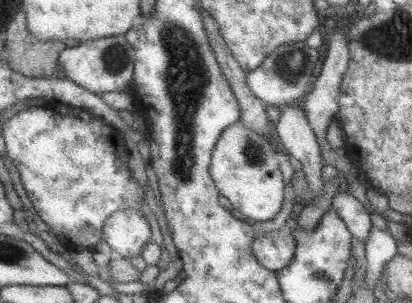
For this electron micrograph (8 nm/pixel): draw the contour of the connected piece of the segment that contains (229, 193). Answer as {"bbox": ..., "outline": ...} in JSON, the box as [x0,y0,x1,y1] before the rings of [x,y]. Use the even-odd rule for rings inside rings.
{"bbox":[209,119,284,221],"outline":[[[239,119],[223,129],[211,151],[209,176],[222,197],[226,197],[245,220],[269,221],[282,205],[284,182],[278,165],[281,156],[273,143],[262,134],[246,127]]]}

